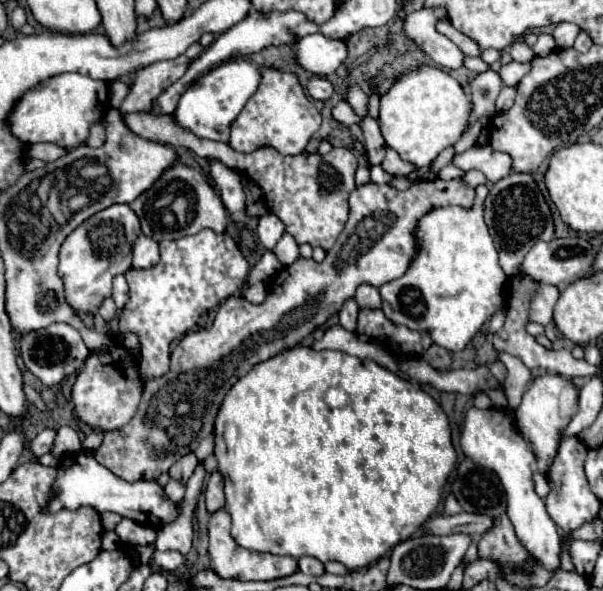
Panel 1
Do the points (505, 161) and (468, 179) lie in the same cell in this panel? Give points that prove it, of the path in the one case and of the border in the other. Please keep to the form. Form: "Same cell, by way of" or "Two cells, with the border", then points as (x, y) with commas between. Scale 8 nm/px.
Two cells, with the border (465, 172), (471, 170), (478, 170), (479, 172), (482, 172), (486, 176), (488, 184)

